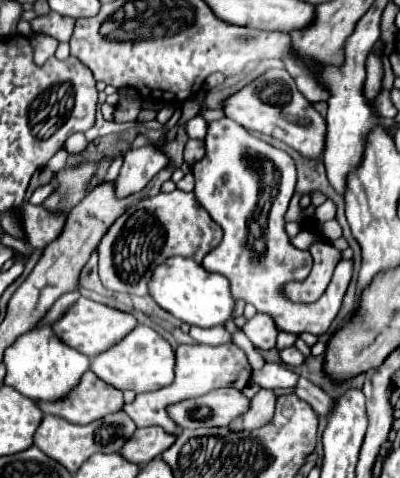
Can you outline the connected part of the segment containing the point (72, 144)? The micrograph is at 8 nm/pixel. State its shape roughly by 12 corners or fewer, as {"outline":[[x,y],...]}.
{"outline":[[82,132],[66,140],[68,154],[80,154],[88,148],[88,140]]}

